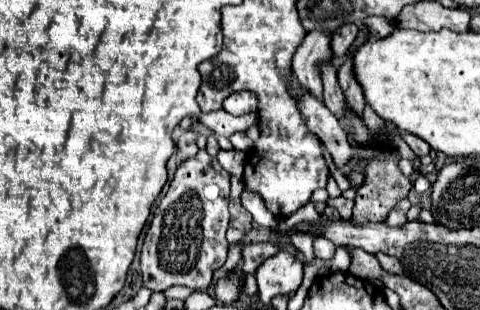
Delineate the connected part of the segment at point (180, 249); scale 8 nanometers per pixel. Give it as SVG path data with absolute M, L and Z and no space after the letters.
M198 152L190 160L184 160L174 180L168 186L166 196L160 200L160 212L152 218L150 228L144 238L140 266L142 266L142 280L144 286L152 292L164 292L172 286L188 286L192 290L208 290L212 284L214 270L222 268L226 262L228 242L224 238L228 230L228 200L230 200L230 174L222 172L222 166L216 158L212 158L208 152Z

